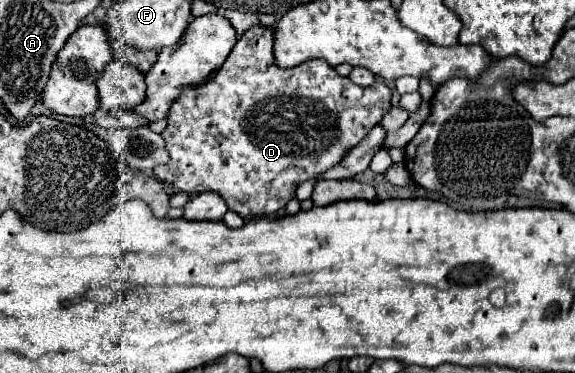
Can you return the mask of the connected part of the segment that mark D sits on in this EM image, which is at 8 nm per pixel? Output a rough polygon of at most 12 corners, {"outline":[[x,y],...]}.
{"outline":[[256,25],[162,131],[176,191],[254,219],[392,107]]}

